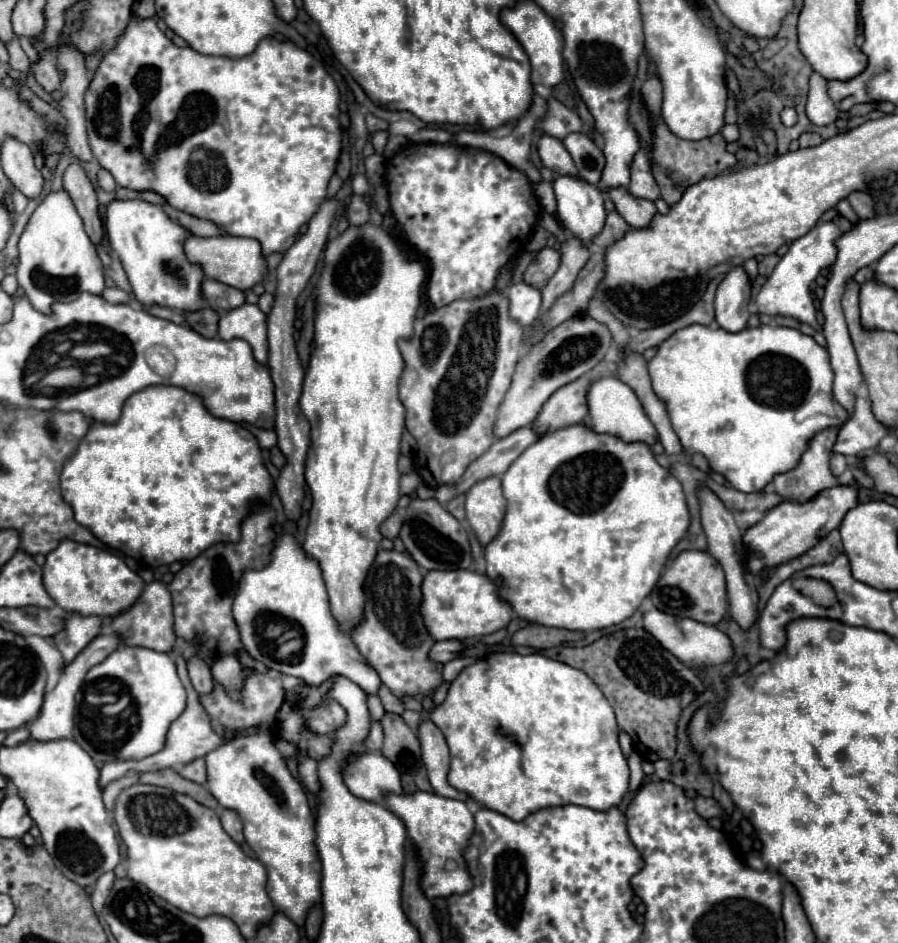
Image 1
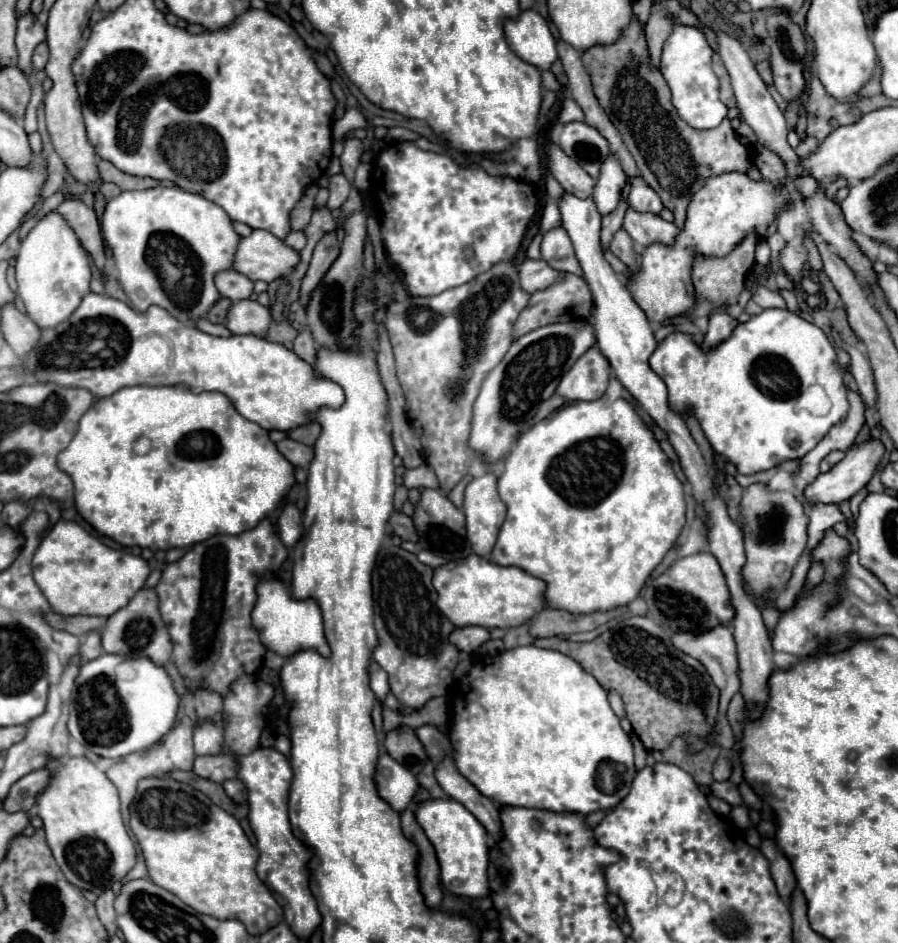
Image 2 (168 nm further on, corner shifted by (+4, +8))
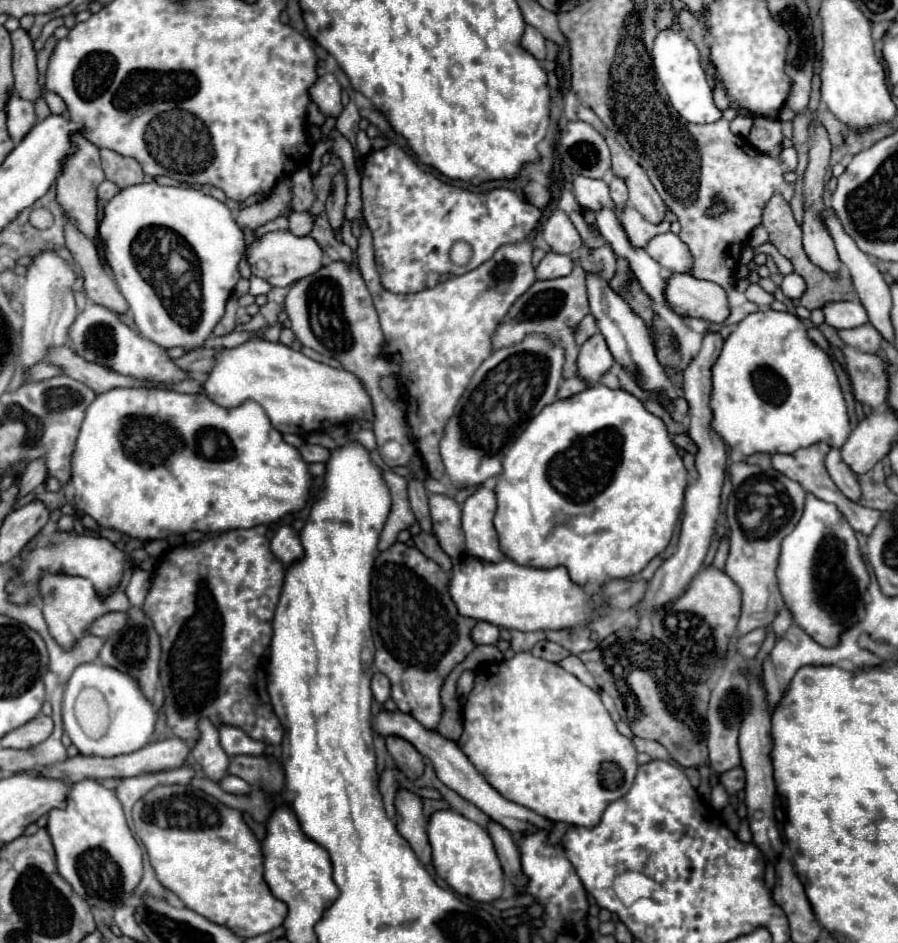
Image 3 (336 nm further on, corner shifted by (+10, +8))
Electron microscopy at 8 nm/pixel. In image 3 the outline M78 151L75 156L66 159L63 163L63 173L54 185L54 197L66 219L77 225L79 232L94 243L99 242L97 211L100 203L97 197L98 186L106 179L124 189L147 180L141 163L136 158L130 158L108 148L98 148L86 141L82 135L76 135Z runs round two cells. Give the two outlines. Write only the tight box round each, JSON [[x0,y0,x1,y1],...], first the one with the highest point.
[[54,135,106,243],[98,148,147,189]]

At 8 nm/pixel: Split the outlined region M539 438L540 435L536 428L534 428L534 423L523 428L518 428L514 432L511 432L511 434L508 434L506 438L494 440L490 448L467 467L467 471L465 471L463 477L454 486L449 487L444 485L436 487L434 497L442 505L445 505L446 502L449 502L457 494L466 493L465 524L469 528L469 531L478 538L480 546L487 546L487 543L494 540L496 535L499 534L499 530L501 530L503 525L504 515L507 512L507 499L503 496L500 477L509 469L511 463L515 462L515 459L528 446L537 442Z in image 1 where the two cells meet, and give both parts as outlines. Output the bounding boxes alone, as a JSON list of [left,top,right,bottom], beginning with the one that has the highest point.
[[434,423,540,505],[465,476,507,546]]

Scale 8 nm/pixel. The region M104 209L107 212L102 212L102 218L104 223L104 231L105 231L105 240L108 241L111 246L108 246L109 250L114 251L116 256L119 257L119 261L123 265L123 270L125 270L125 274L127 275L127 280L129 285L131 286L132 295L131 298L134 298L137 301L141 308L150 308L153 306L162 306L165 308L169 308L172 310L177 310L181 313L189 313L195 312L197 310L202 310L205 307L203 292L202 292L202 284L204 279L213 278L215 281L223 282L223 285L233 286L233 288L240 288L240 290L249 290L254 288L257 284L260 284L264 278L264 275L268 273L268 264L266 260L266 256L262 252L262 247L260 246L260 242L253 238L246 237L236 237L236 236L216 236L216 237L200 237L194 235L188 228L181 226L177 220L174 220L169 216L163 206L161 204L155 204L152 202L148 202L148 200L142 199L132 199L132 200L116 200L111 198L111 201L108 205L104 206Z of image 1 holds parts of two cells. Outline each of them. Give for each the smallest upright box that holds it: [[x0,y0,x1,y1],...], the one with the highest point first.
[[102,198,206,313],[184,235,268,290]]

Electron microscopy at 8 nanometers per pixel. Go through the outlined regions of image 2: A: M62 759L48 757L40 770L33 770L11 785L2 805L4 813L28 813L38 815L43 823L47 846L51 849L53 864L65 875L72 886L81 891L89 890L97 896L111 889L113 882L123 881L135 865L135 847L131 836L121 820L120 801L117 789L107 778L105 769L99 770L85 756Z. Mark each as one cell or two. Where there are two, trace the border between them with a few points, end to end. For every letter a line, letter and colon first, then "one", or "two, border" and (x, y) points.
A: two, border (42, 769), (47, 771), (47, 782), (35, 799), (34, 810)

